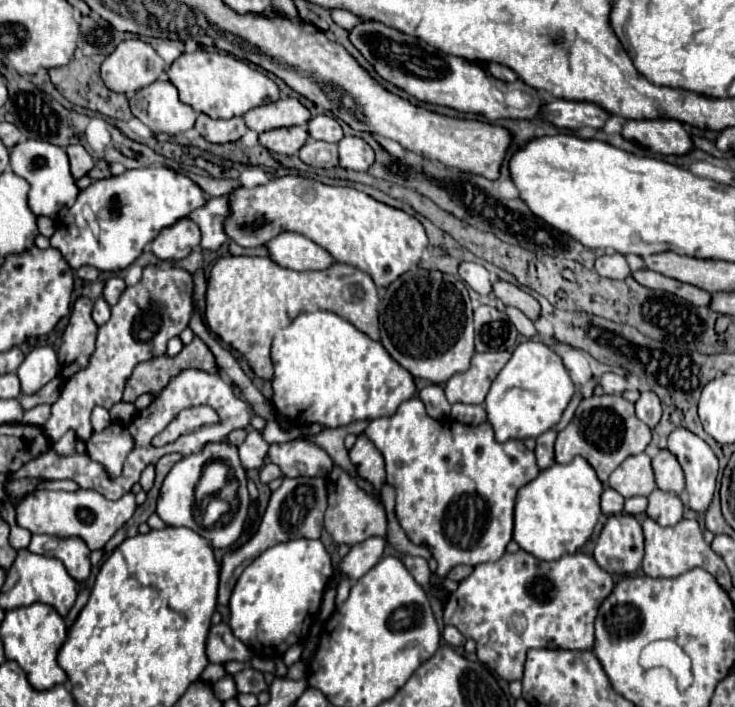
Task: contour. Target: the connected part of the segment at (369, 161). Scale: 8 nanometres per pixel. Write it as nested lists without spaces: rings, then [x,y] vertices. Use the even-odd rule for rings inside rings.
[[[344,136],[338,142],[338,152],[340,152],[340,166],[346,170],[366,172],[374,164],[374,150],[362,138]]]

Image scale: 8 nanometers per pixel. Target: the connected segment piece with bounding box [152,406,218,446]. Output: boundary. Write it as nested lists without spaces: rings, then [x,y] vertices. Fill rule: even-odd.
[[[194,406],[194,408],[186,408],[178,414],[178,418],[172,420],[172,424],[154,438],[154,446],[164,446],[174,442],[180,434],[192,432],[196,428],[200,428],[202,424],[212,424],[218,422],[218,414],[210,408],[210,406]]]

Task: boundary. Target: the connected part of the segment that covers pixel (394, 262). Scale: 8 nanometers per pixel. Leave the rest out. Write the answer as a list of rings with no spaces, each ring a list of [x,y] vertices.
[[[284,176],[258,188],[236,188],[230,194],[230,216],[226,220],[226,234],[230,240],[234,240],[240,246],[252,248],[266,244],[270,238],[282,232],[296,232],[306,236],[308,240],[322,246],[336,262],[344,262],[366,272],[378,288],[390,286],[394,278],[402,276],[406,270],[418,264],[422,250],[428,246],[424,226],[416,218],[408,216],[402,210],[390,208],[354,188],[326,186],[304,176]]]

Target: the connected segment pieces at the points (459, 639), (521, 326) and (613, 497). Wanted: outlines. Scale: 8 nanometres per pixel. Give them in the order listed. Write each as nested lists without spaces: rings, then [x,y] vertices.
[[[446,626],[446,630],[444,630],[444,640],[450,644],[450,646],[454,646],[454,648],[462,648],[464,646],[464,642],[466,642],[466,638],[454,628],[454,626]]]
[[[506,306],[504,308],[504,314],[510,318],[510,322],[516,326],[516,330],[526,336],[526,338],[532,338],[536,334],[536,328],[534,328],[534,322],[524,314],[520,312],[518,308],[512,308],[512,306]]]
[[[606,488],[602,494],[602,512],[604,512],[604,516],[622,514],[624,512],[624,498],[616,490]]]

